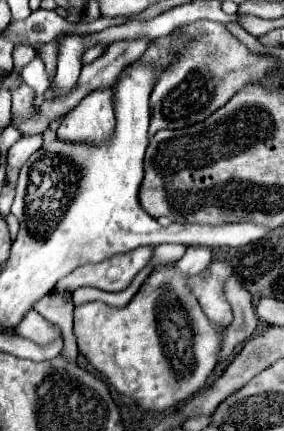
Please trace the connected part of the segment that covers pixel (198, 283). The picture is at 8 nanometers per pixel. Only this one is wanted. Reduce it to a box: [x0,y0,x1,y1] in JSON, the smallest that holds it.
[188,259,232,327]

